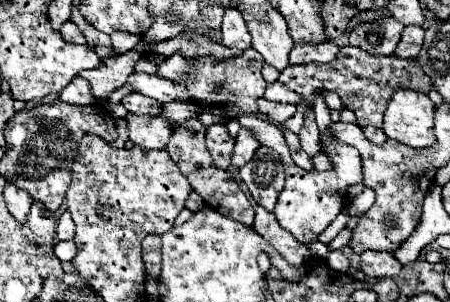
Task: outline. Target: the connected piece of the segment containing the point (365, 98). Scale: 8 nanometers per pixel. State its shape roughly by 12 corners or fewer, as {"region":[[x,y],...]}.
{"region":[[341,47],[333,63],[289,65],[265,99],[333,91],[359,127],[381,127],[397,89],[429,93],[415,59]]}

